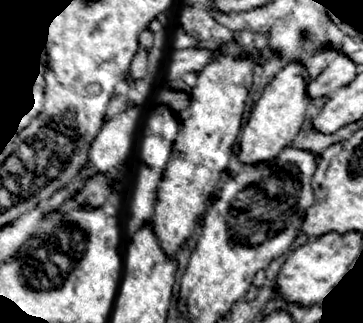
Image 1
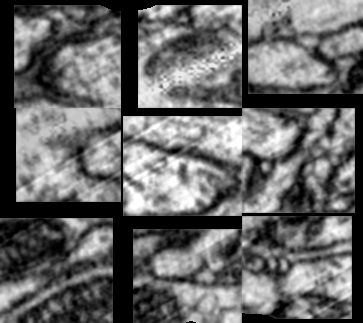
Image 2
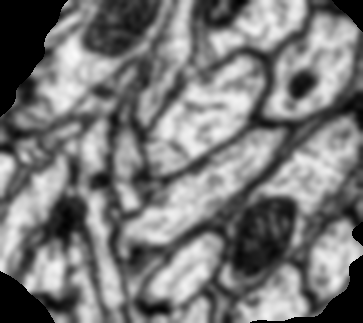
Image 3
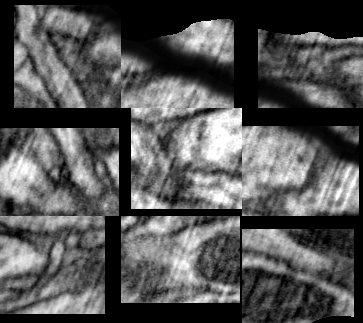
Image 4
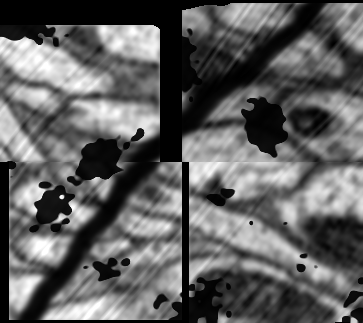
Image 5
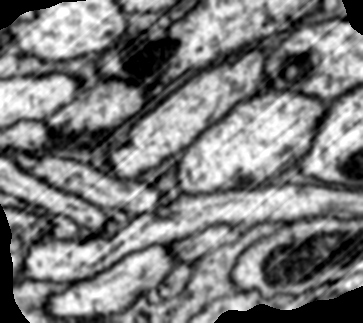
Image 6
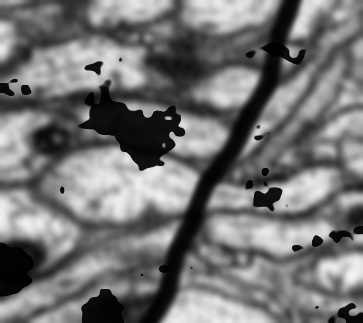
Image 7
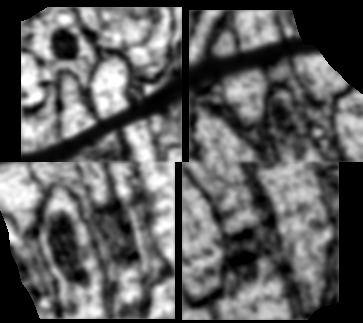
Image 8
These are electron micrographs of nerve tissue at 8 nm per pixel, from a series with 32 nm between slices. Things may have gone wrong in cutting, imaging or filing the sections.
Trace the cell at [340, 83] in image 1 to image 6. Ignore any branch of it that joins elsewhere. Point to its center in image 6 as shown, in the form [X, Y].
[28, 137]

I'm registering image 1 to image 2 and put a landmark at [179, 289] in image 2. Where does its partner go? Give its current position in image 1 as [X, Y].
[91, 125]

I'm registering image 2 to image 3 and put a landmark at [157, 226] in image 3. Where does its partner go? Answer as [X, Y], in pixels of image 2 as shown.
[245, 127]

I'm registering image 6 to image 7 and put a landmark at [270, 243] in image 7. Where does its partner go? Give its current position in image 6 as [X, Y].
[124, 293]

